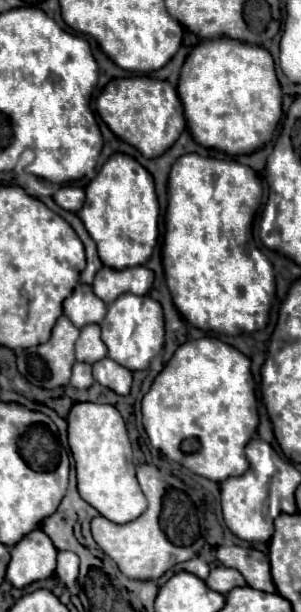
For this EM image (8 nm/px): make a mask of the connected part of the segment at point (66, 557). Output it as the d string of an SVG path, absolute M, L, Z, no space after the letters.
M60 551L56 575L58 581L62 581L70 589L78 579L78 555L74 555L72 551Z

